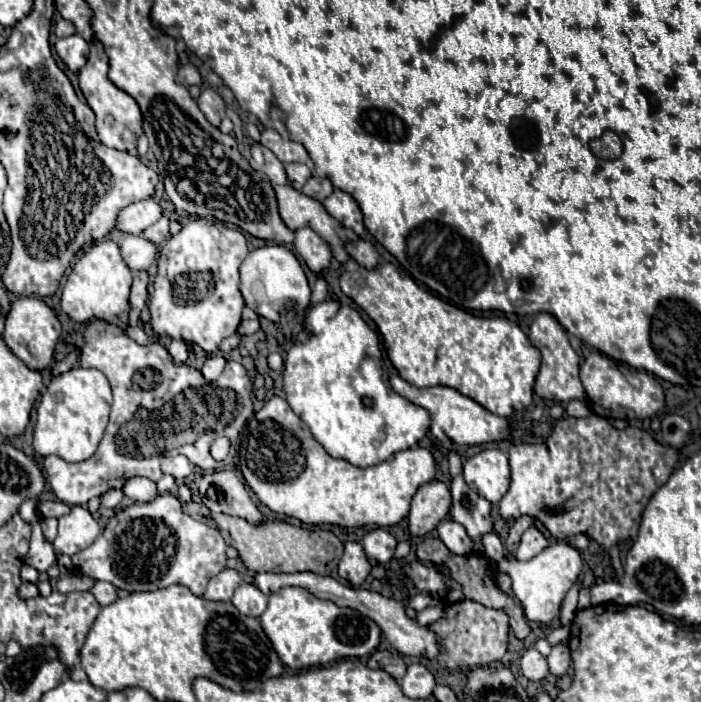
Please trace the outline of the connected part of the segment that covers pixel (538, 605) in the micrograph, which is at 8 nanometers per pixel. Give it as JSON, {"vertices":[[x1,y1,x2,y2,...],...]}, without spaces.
{"vertices":[[553,543,529,561,517,561,517,559,503,557,499,563,499,569,509,573,509,577,513,579,513,593,521,601,525,617,529,621,539,621,539,623,551,623,553,619,559,617,563,597,577,581,581,567,583,567,581,555,569,543]]}

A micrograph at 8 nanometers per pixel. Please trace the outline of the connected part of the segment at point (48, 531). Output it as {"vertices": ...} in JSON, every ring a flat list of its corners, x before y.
{"vertices":[[41,519,41,527,43,527,43,537,53,543,55,535,57,535,57,521,55,519]]}

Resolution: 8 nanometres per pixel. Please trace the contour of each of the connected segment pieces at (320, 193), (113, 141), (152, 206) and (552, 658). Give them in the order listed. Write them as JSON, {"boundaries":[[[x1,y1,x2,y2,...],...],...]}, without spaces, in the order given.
{"boundaries":[[[311,177,309,183,305,183,303,193,305,193,307,197,313,197,313,199,317,199,317,201,323,201,323,199,327,199,327,197,333,193,333,185,331,185,329,179]],[[99,41,91,43,91,55,87,65,79,71,79,89,85,95,89,107,95,111,97,115,97,133,101,143,105,143,107,147,119,149,119,151,129,151,131,155,137,155,137,139,143,133,141,129,141,111,137,101,121,91,119,87,115,87,109,77,107,77,107,69,109,69,109,59,105,55,105,49,101,47]],[[147,199,121,209,115,219,115,229,131,235,141,235,149,225,157,223,159,219,161,219,159,203,155,199]],[[561,641,559,645,555,645,547,657,549,663,549,673,555,677,561,677,567,673,569,665,571,665,571,655,569,655,569,645,565,641]]]}

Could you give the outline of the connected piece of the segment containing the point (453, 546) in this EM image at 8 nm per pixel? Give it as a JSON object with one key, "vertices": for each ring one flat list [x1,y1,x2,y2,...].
{"vertices":[[443,519,439,525,437,525,437,533,439,533,439,539,447,545,449,551,457,553,457,555,465,555,465,551,473,551,473,541,471,537,467,535,465,527,459,525,457,521,453,519]]}

